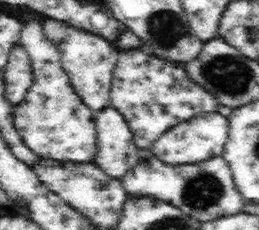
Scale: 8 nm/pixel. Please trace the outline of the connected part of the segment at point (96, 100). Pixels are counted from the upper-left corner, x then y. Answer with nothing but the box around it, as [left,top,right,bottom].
[41,18,118,111]

